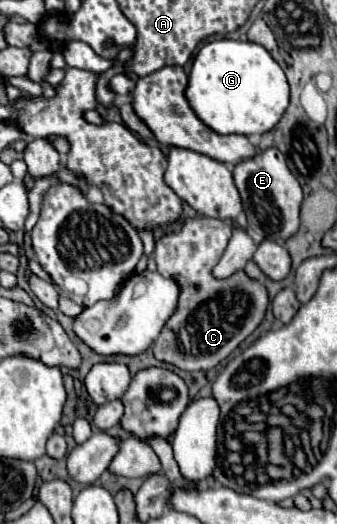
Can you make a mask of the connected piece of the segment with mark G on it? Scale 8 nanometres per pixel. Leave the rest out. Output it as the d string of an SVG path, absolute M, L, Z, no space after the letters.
M213 40L205 44L191 66L185 98L197 118L217 134L263 134L269 132L289 106L289 84L271 54L241 40Z

